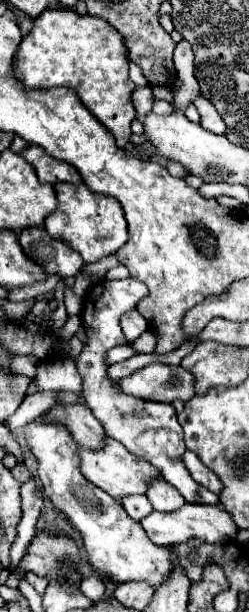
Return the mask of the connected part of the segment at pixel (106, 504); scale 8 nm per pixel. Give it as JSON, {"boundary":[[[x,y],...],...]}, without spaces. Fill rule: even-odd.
{"boundary":[[[32,421],[24,427],[24,433],[30,451],[38,459],[38,477],[44,493],[54,503],[54,507],[64,511],[70,523],[80,531],[90,563],[114,583],[142,579],[150,581],[152,587],[160,585],[172,571],[170,549],[154,545],[142,525],[128,517],[120,501],[98,489],[94,483],[88,483],[88,479],[80,475],[80,463],[76,463],[78,443],[74,443],[68,431],[64,431],[64,427],[56,427],[54,423]]]}

